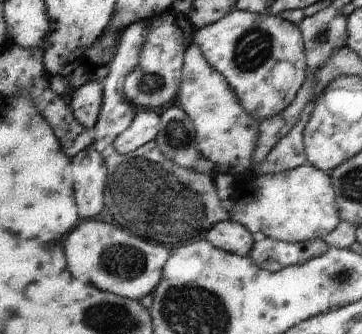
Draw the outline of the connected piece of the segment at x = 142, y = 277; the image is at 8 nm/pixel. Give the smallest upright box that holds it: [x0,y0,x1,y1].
[63,221,169,301]

